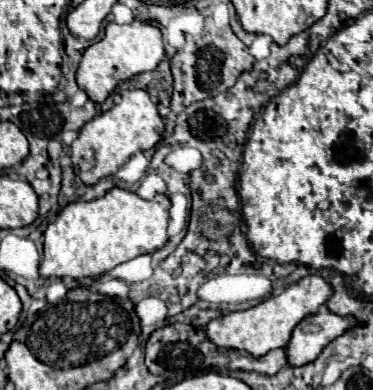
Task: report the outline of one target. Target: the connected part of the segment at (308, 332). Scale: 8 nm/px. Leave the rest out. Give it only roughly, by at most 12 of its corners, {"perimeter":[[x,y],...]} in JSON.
{"perimeter":[[326,307],[304,317],[286,345],[288,365],[314,361],[356,325]]}

